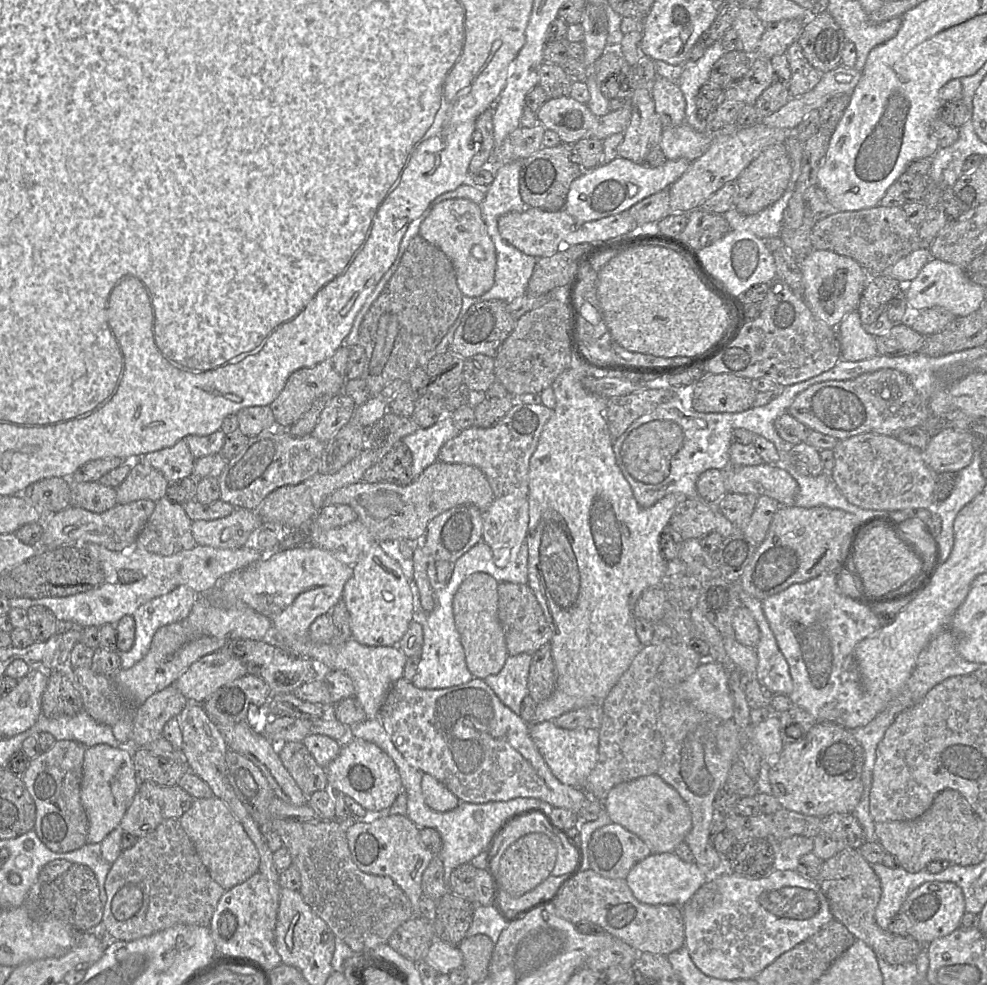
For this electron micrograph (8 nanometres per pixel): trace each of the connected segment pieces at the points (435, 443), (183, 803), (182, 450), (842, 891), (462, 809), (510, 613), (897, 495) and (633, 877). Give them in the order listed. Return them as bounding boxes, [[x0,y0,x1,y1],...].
[[401,407,460,480],[138,781,194,819],[142,439,195,483],[815,848,923,965],[350,718,549,890],[499,582,552,655],[831,432,937,511],[625,852,715,906]]

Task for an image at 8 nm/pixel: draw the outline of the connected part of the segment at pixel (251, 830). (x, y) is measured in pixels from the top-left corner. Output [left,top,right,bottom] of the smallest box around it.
[178,700,282,902]

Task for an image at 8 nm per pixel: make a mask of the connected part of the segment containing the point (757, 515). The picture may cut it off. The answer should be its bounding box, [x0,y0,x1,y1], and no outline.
[741,496,781,544]

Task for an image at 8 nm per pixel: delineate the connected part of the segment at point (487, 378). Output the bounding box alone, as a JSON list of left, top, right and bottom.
[463,354,495,392]

